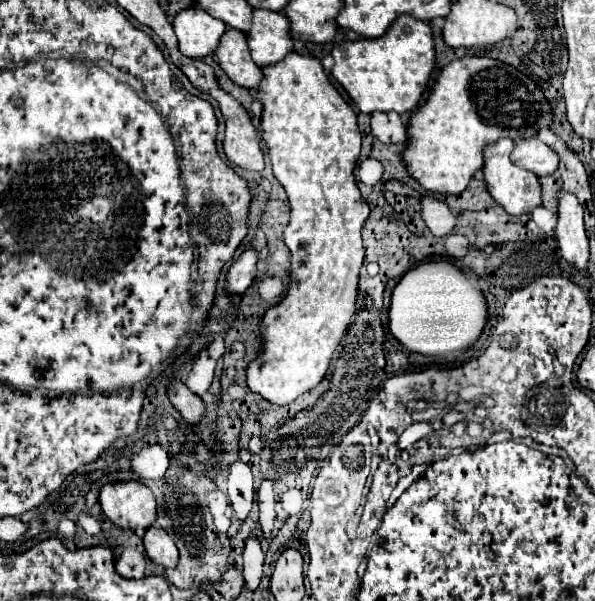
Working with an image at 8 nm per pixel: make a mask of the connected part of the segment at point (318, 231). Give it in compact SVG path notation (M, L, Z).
M292 53L292 55L288 55L288 59L284 59L284 63L276 63L276 67L264 67L262 71L264 71L264 79L258 85L254 99L258 99L262 103L262 107L264 107L262 109L262 139L268 145L268 153L270 153L270 161L272 161L272 167L274 167L274 175L280 181L280 185L286 189L286 195L288 195L288 201L290 201L290 223L288 223L288 227L284 231L284 241L286 241L286 245L288 245L288 249L292 253L294 269L290 271L290 283L288 283L286 297L278 305L270 307L266 311L264 319L262 319L260 333L264 337L264 349L262 349L262 355L248 365L248 387L254 393L260 393L270 403L286 405L286 403L292 403L302 393L306 393L312 387L316 387L324 379L324 375L328 371L328 365L330 365L330 359L332 359L336 347L340 345L340 339L346 333L346 327L356 319L358 279L360 279L360 269L362 269L364 255L366 255L364 245L362 245L362 227L364 227L364 223L366 223L366 219L370 215L370 205L360 195L360 189L358 189L356 179L354 179L354 169L356 169L358 155L360 155L360 129L358 129L358 123L356 123L356 113L342 99L342 95L334 89L334 85L330 83L328 75L324 73L320 61L314 59L314 57L302 57L300 53Z

